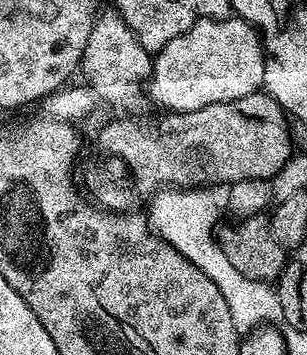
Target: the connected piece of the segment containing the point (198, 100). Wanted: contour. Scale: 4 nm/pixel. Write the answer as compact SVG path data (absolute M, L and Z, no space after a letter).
M198 19L190 30L173 38L173 42L166 44L154 57L149 77L151 96L168 113L192 112L201 110L201 106L245 98L245 94L253 94L263 88L263 75L265 74L263 57L262 39L255 31L255 27L247 20Z

